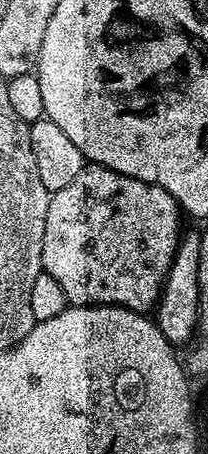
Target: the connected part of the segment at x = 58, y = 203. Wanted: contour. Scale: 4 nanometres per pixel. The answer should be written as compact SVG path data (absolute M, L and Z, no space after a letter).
M86 165L82 167L79 177L75 177L75 181L71 181L71 185L52 192L49 196L47 225L43 229L43 261L41 262L41 270L44 274L55 277L55 281L59 281L59 285L65 294L66 304L75 307L108 305L111 307L126 307L132 311L140 311L142 313L152 312L161 298L161 288L165 286L165 278L169 276L169 270L179 246L177 238L181 235L181 219L183 220L183 212L177 206L175 197L171 197L171 193L167 193L167 189L144 183L138 179L132 179L123 173L115 173L106 167Z

